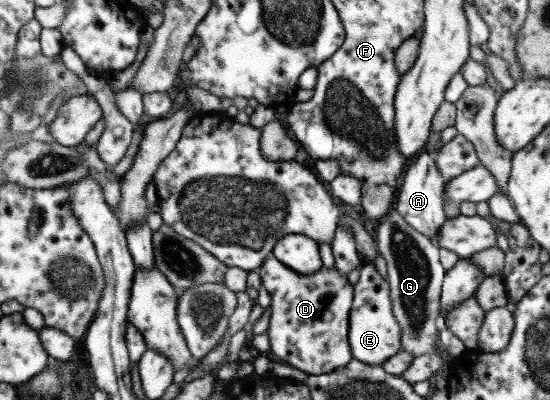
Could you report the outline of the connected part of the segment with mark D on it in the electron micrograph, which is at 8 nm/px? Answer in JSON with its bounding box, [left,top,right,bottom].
[257,254,353,375]

